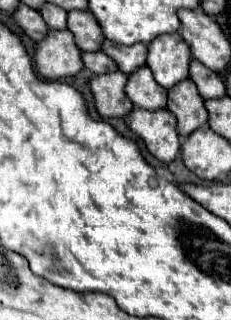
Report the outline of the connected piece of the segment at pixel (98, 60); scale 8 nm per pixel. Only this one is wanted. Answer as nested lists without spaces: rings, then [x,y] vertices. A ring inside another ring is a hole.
[[[83,52],[83,62],[85,62],[85,68],[91,70],[93,74],[105,74],[105,72],[119,70],[115,62],[111,62],[111,58],[107,58],[107,54],[103,52]]]

